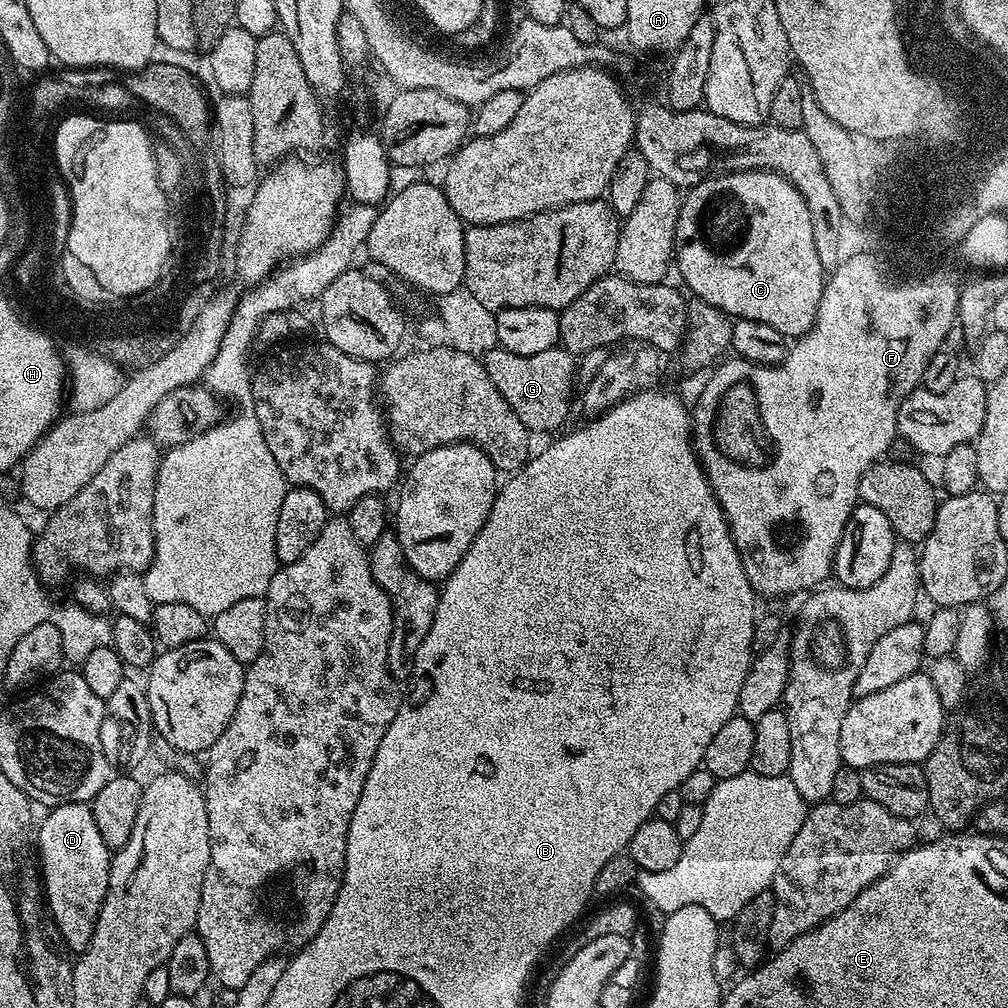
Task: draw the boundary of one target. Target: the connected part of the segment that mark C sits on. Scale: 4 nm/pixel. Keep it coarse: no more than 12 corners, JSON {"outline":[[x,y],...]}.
{"outline":[[760,166],[683,193],[675,267],[731,318],[812,328],[803,192]]}

